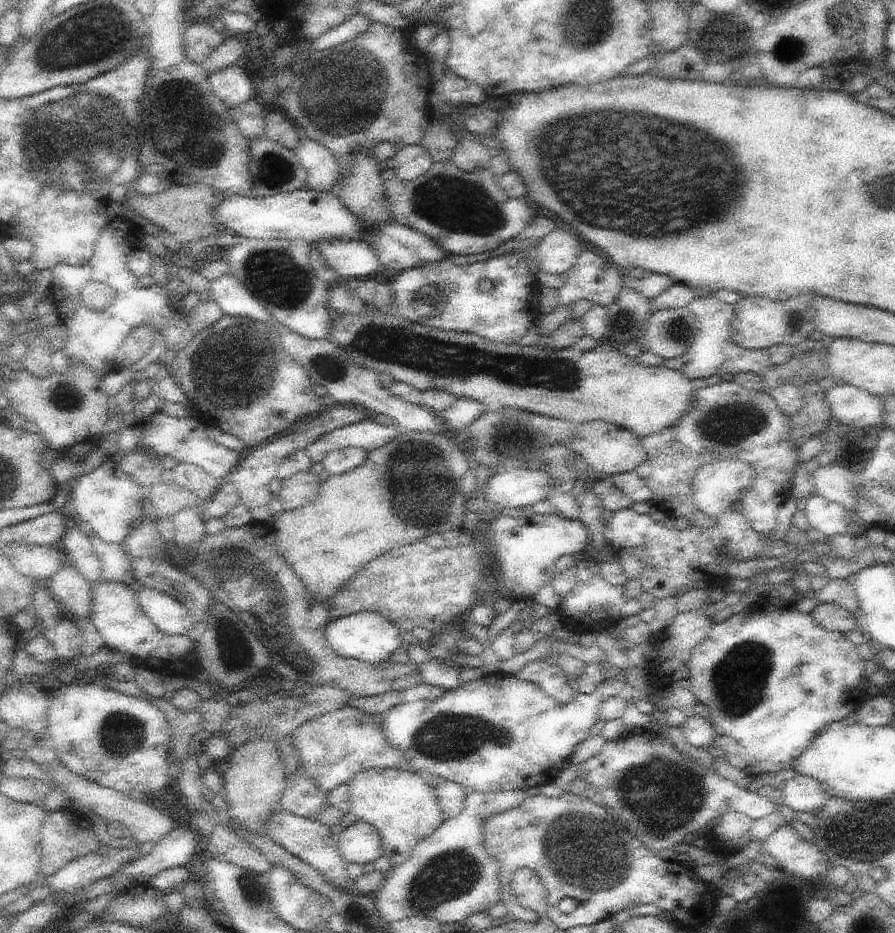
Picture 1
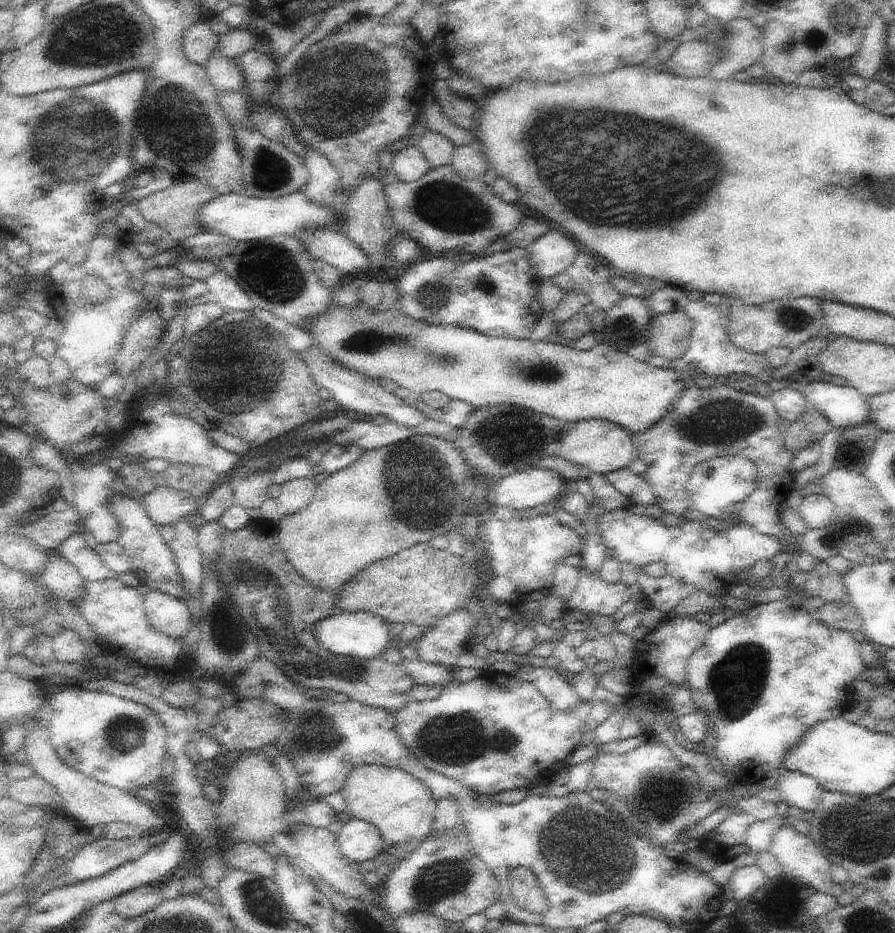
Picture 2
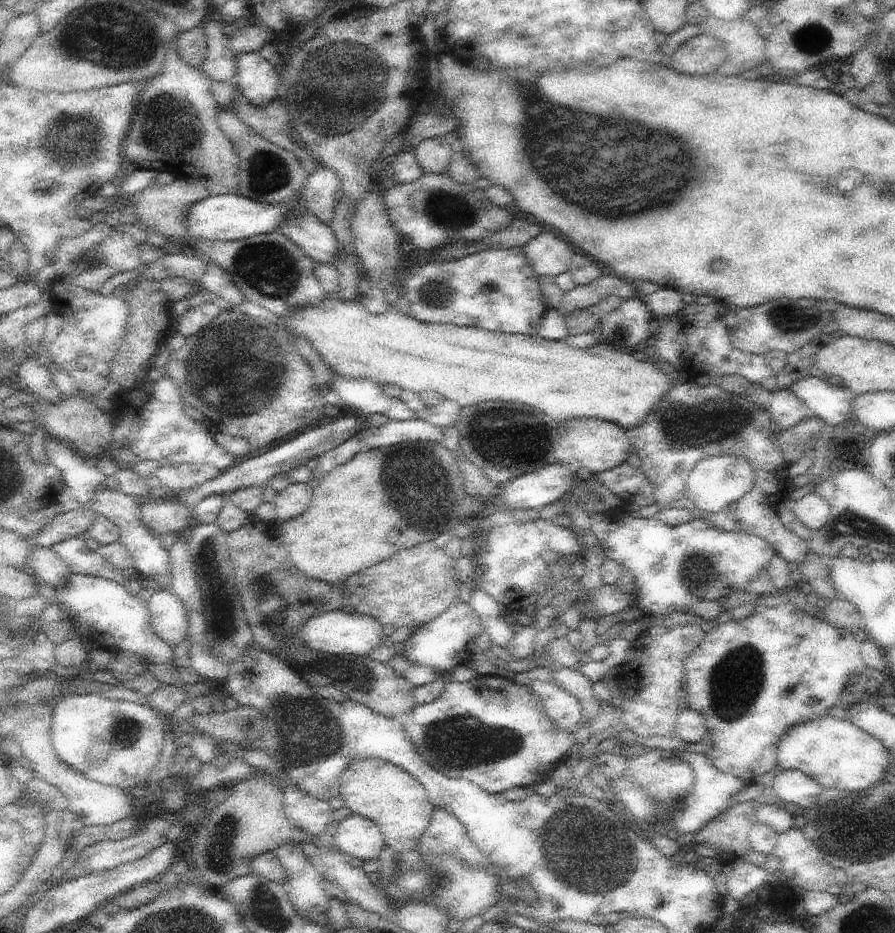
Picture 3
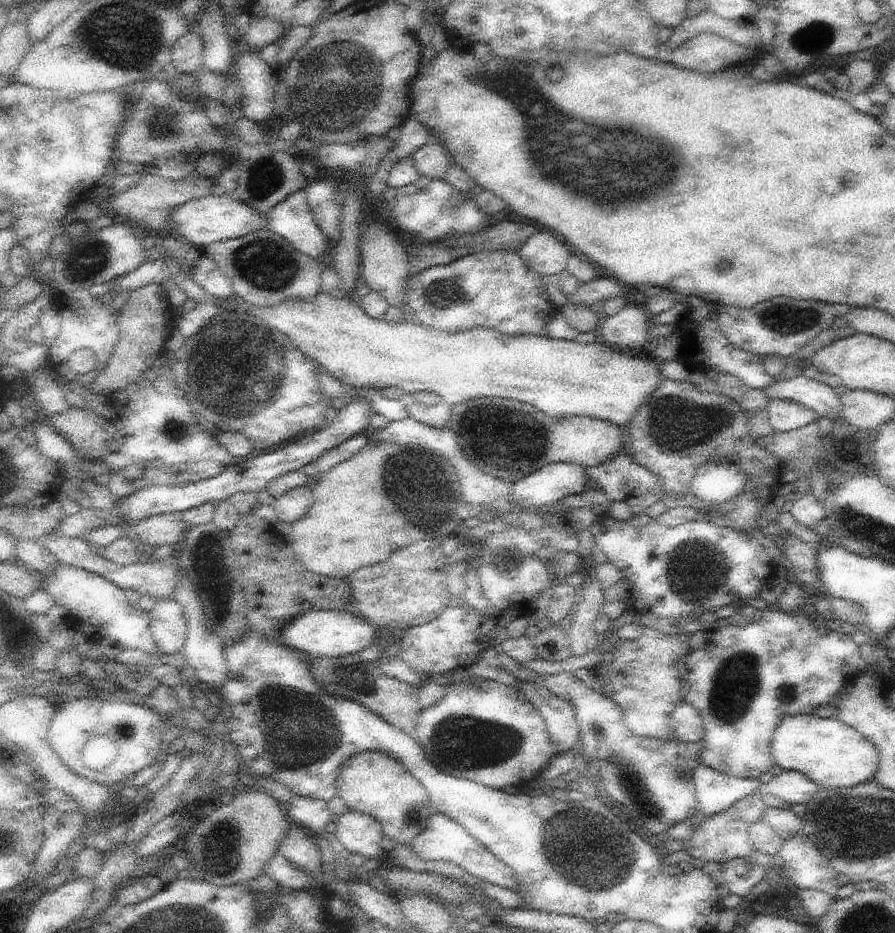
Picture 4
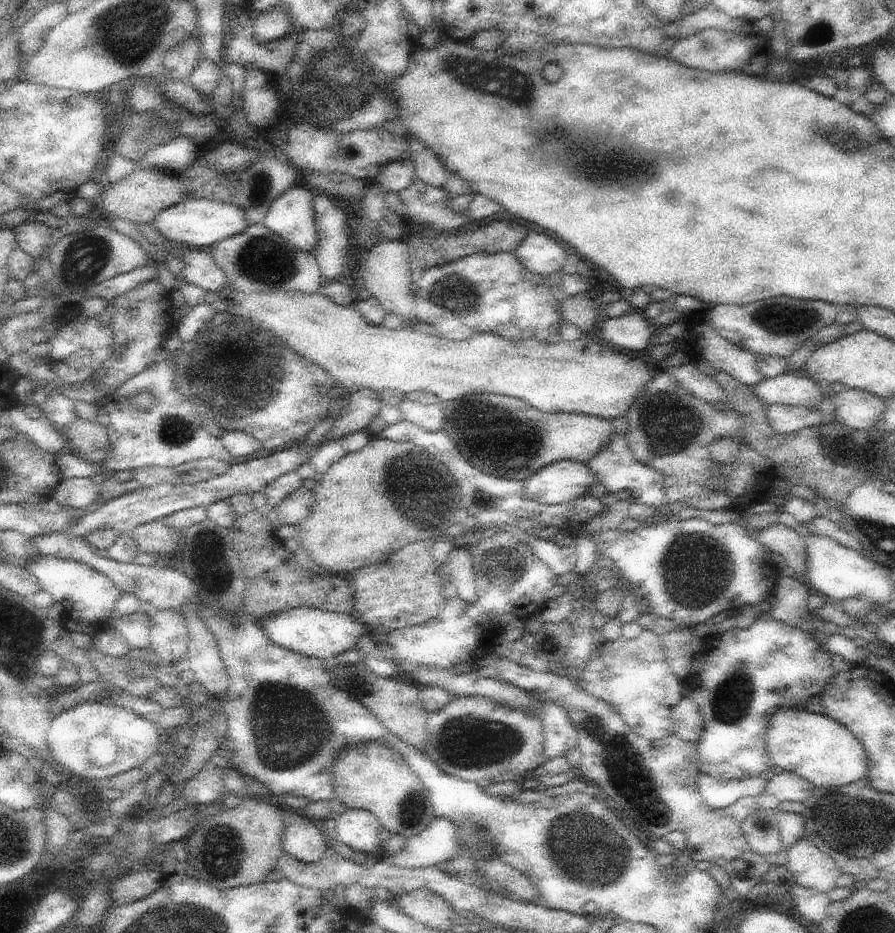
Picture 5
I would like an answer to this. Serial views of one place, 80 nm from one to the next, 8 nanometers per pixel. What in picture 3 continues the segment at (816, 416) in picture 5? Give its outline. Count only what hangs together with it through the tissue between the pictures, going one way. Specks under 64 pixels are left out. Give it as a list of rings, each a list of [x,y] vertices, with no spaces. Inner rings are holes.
[[[791,389],[775,390],[767,410],[770,410],[778,430],[782,431],[792,428],[800,422],[806,422],[812,416],[809,407],[798,396],[794,396]]]

